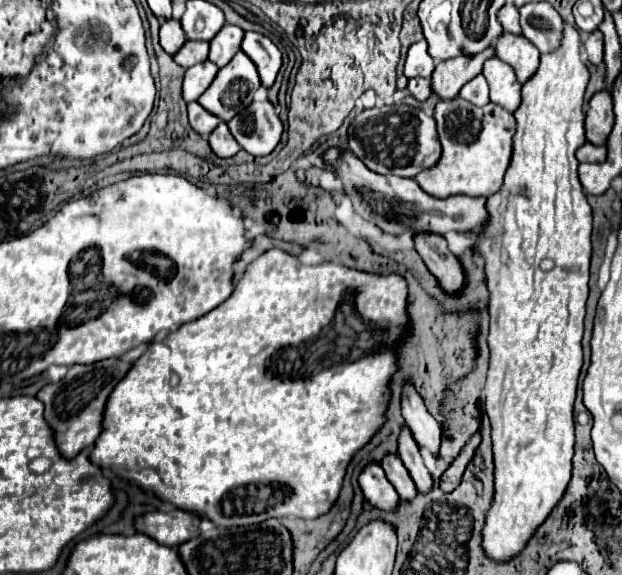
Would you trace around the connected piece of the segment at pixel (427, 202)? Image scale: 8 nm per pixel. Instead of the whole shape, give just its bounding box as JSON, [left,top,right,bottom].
[326,149,488,235]

